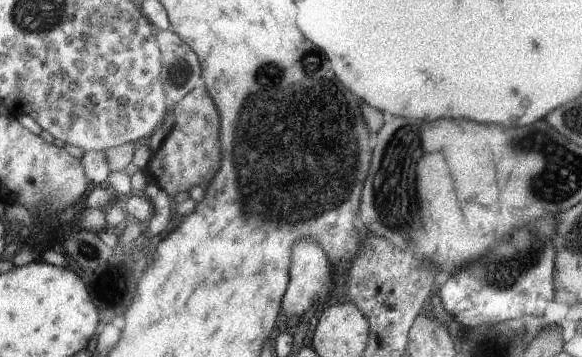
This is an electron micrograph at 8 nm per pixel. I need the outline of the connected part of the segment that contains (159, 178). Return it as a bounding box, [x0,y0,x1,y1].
[144,83,221,199]

